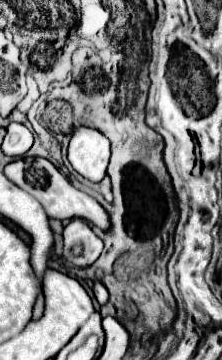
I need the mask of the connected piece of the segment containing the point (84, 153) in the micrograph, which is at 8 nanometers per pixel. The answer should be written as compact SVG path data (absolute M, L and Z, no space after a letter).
M78 128L68 146L68 160L72 168L90 182L100 182L106 176L110 158L110 142L94 128Z

